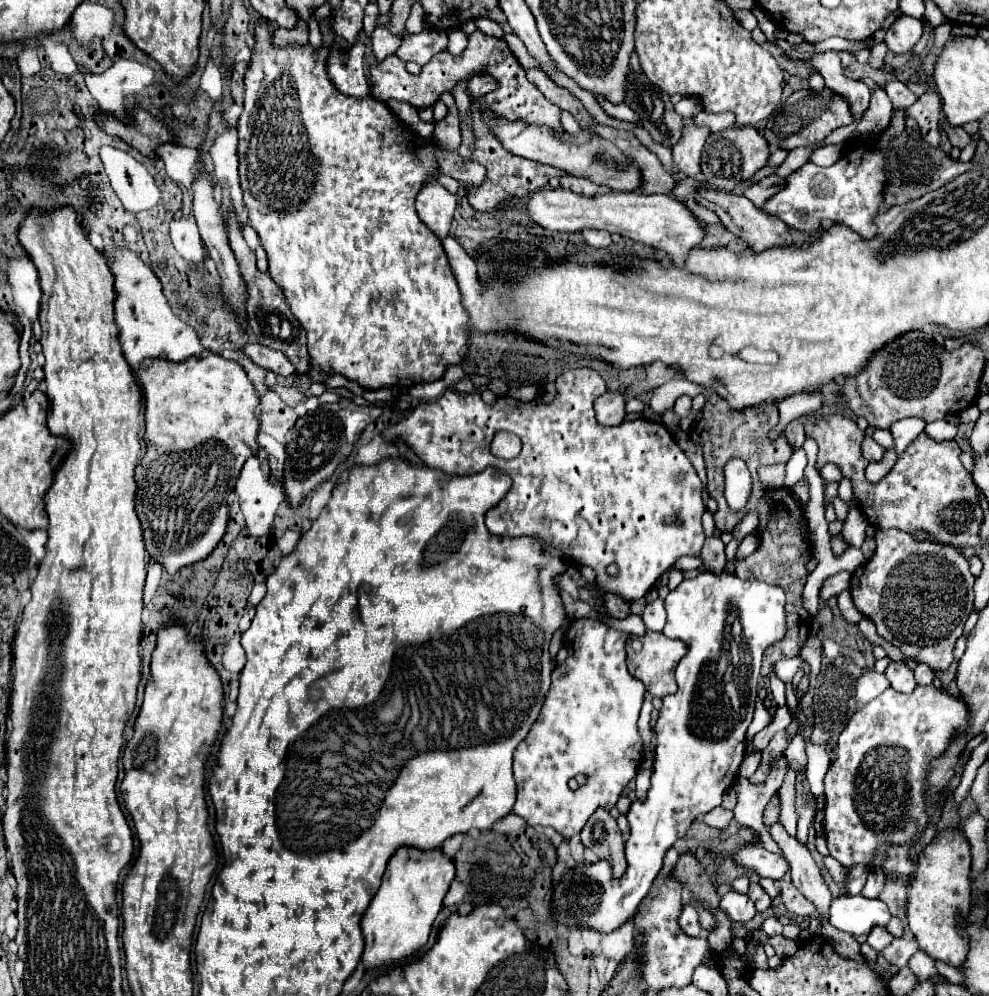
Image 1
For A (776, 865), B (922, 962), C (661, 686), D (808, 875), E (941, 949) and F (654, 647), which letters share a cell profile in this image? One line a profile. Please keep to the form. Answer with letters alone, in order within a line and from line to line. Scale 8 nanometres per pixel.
A
B
C F
D
E

